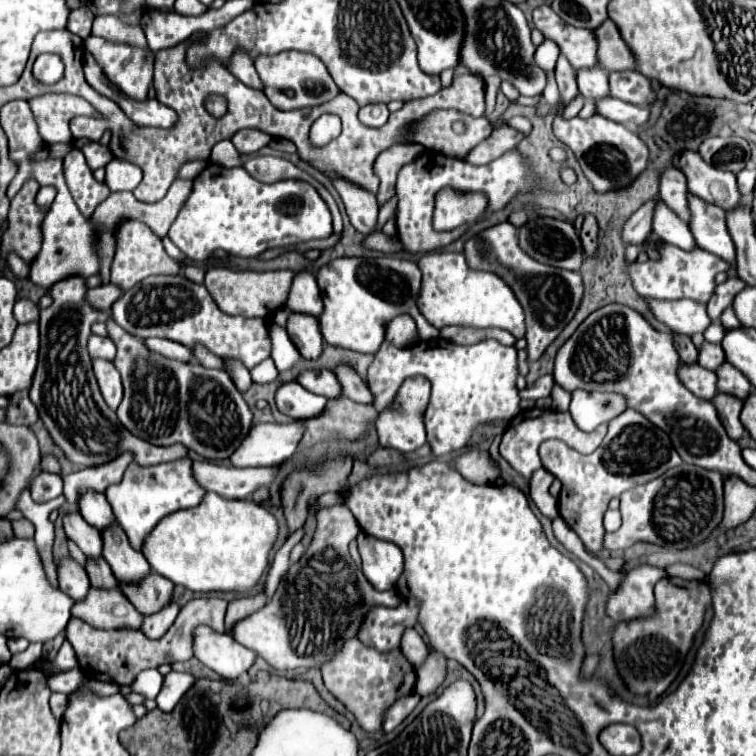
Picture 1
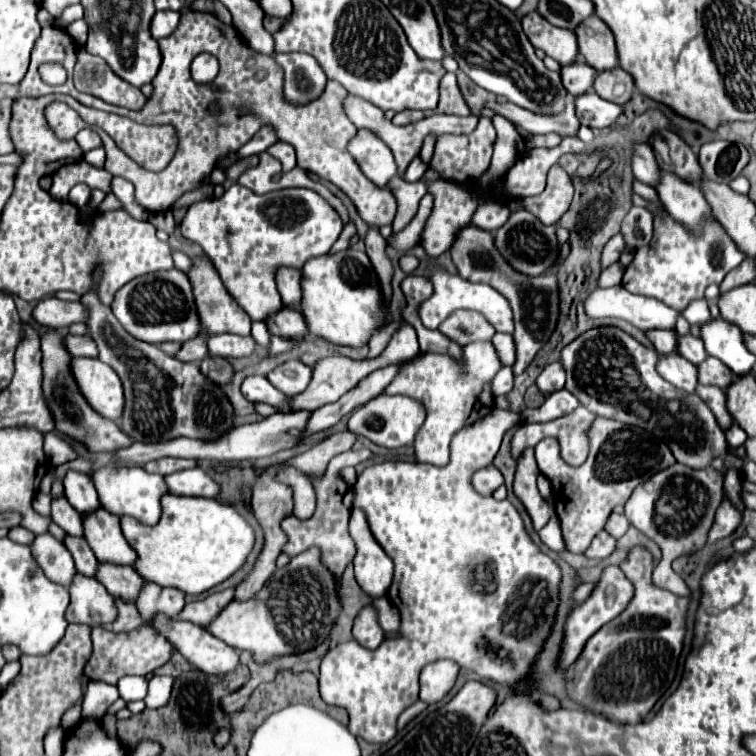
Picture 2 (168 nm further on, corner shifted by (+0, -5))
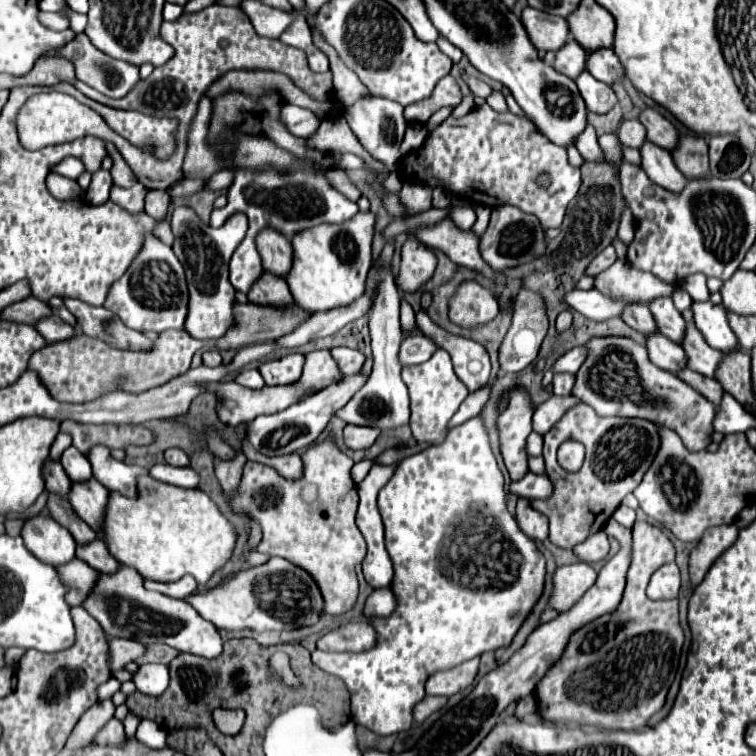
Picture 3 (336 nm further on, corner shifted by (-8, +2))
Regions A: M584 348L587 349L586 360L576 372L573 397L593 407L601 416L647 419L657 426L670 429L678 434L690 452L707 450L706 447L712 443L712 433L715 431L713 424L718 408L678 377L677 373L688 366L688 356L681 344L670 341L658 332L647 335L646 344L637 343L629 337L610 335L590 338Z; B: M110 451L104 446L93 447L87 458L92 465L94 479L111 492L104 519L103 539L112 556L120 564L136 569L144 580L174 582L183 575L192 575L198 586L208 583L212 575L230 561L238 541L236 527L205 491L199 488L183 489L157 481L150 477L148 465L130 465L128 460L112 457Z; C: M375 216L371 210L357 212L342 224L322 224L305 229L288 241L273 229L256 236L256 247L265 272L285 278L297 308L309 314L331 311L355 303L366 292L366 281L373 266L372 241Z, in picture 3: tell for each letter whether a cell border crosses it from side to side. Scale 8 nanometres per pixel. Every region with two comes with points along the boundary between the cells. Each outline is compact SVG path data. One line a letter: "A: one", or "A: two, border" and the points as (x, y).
A: two, border (646, 344), (648, 357), (657, 366), (676, 374)
B: two, border (148, 474), (138, 478), (138, 494), (135, 498), (117, 491), (111, 492)
C: two, border (291, 241), (293, 248), (291, 269), (284, 277)

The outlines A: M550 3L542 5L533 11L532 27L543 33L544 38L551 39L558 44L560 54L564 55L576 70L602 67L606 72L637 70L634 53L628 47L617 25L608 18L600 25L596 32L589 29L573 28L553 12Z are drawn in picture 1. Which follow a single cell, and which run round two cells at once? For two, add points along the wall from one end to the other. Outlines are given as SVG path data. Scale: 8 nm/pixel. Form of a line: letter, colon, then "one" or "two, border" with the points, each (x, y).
A: two, border (595, 32), (595, 39), (598, 42), (598, 66)

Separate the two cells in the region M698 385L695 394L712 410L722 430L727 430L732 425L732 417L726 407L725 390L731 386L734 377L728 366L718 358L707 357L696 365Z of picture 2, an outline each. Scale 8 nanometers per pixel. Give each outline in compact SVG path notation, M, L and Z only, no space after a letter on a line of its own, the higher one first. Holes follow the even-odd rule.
M707 357L703 362L696 365L698 383L703 386L716 386L722 390L731 386L734 377L728 366L725 366L718 358Z
M698 383L695 394L708 405L708 409L712 410L720 428L726 431L732 425L733 419L726 407L725 391L716 386L703 386Z

